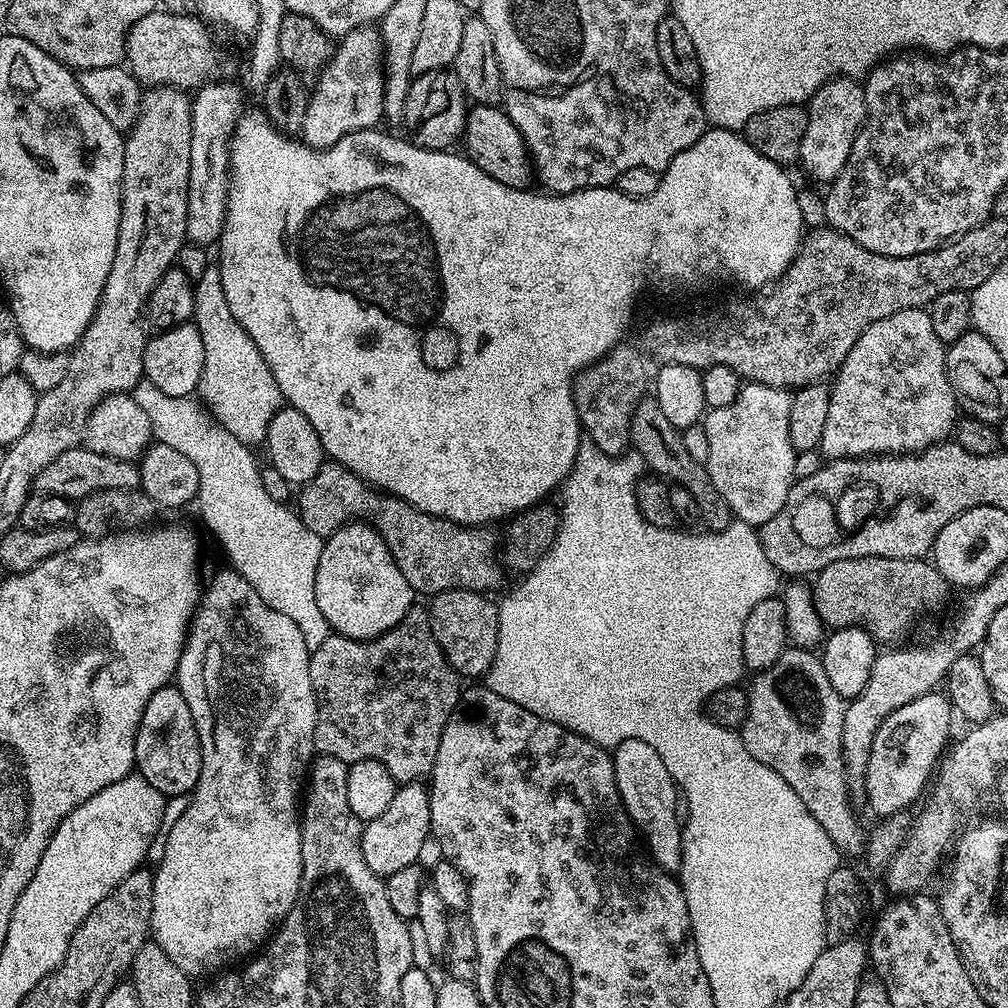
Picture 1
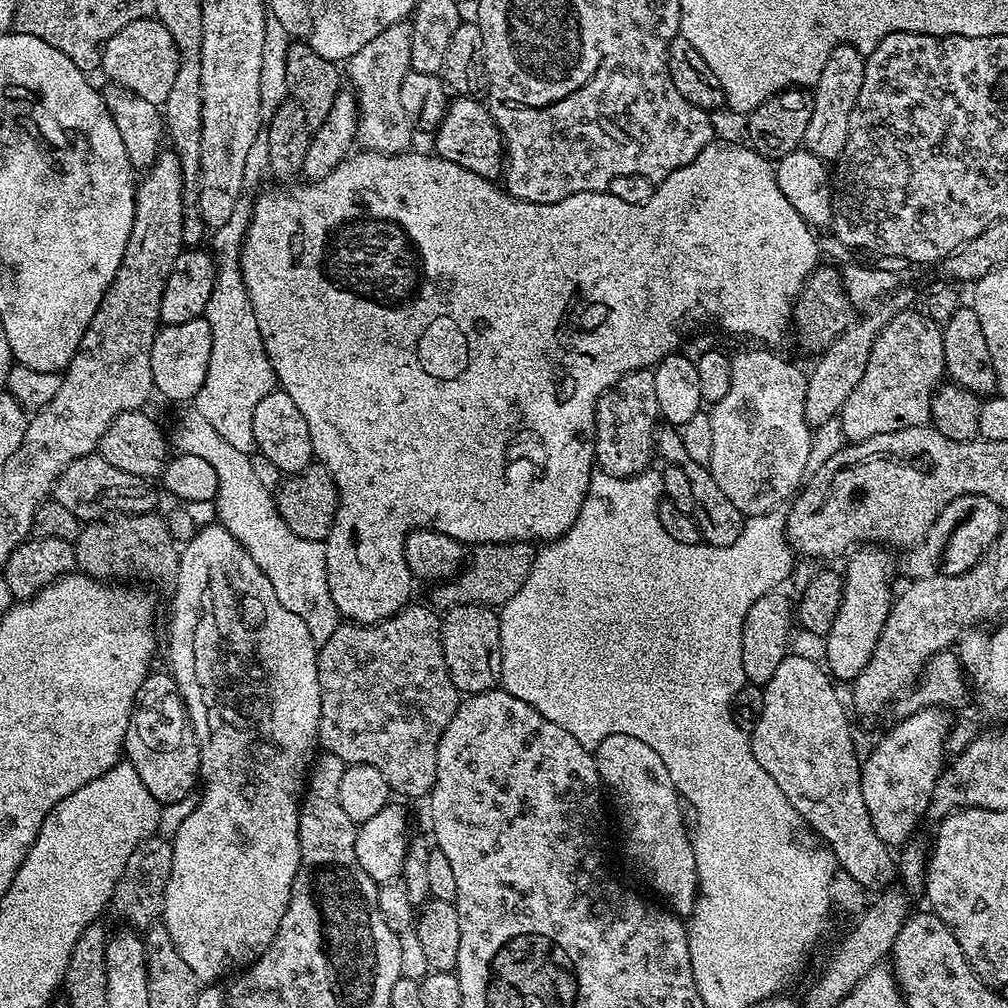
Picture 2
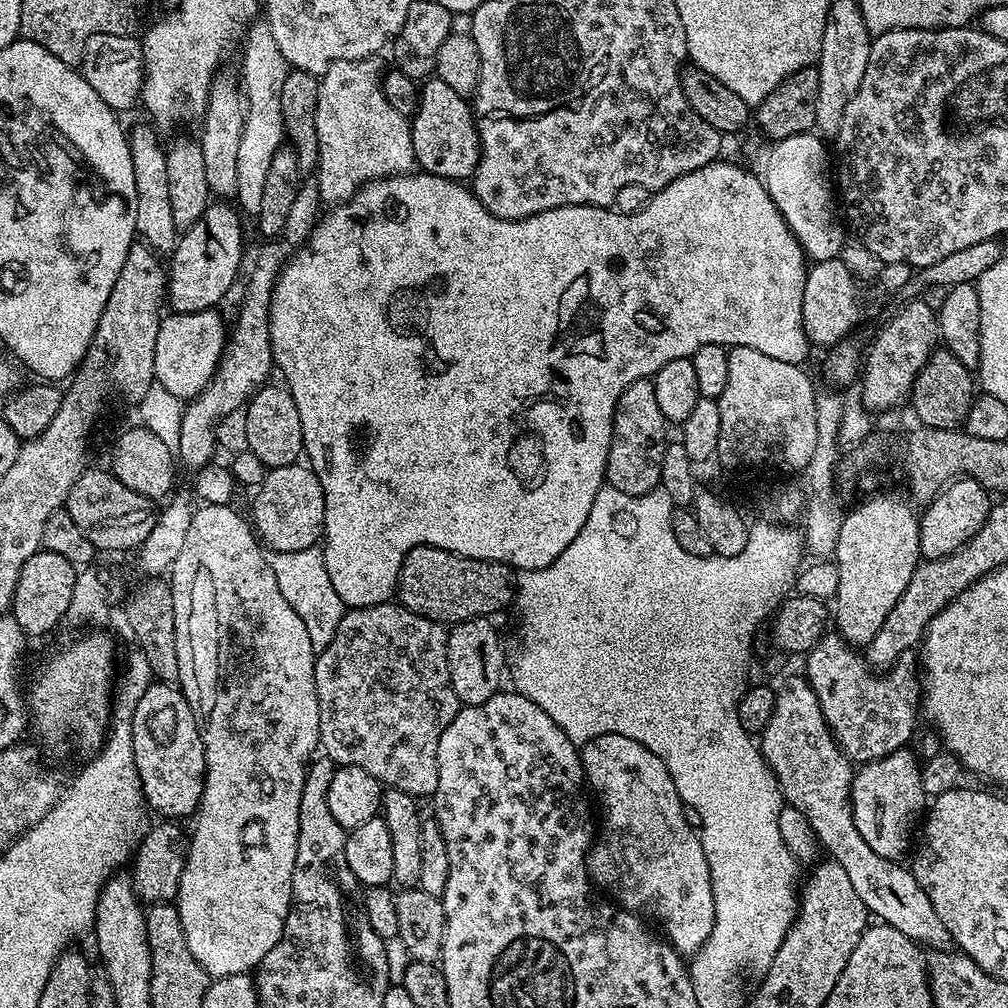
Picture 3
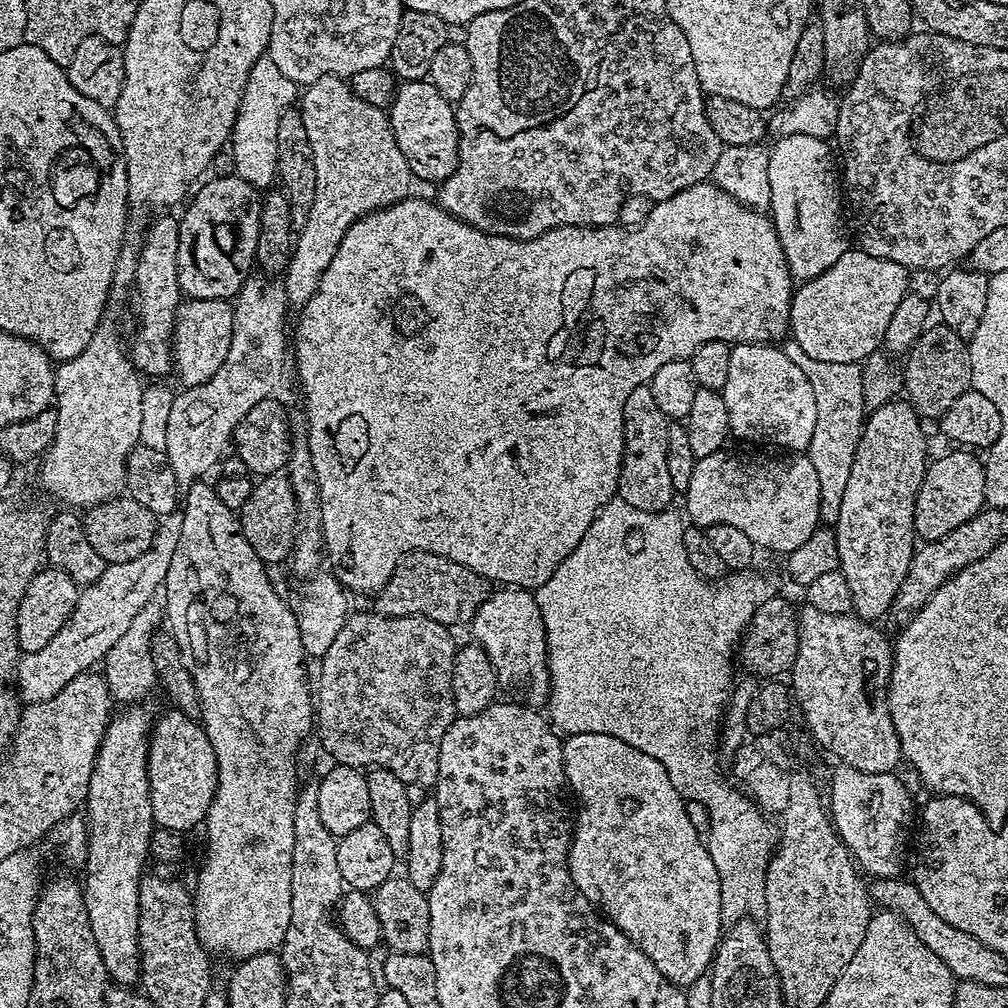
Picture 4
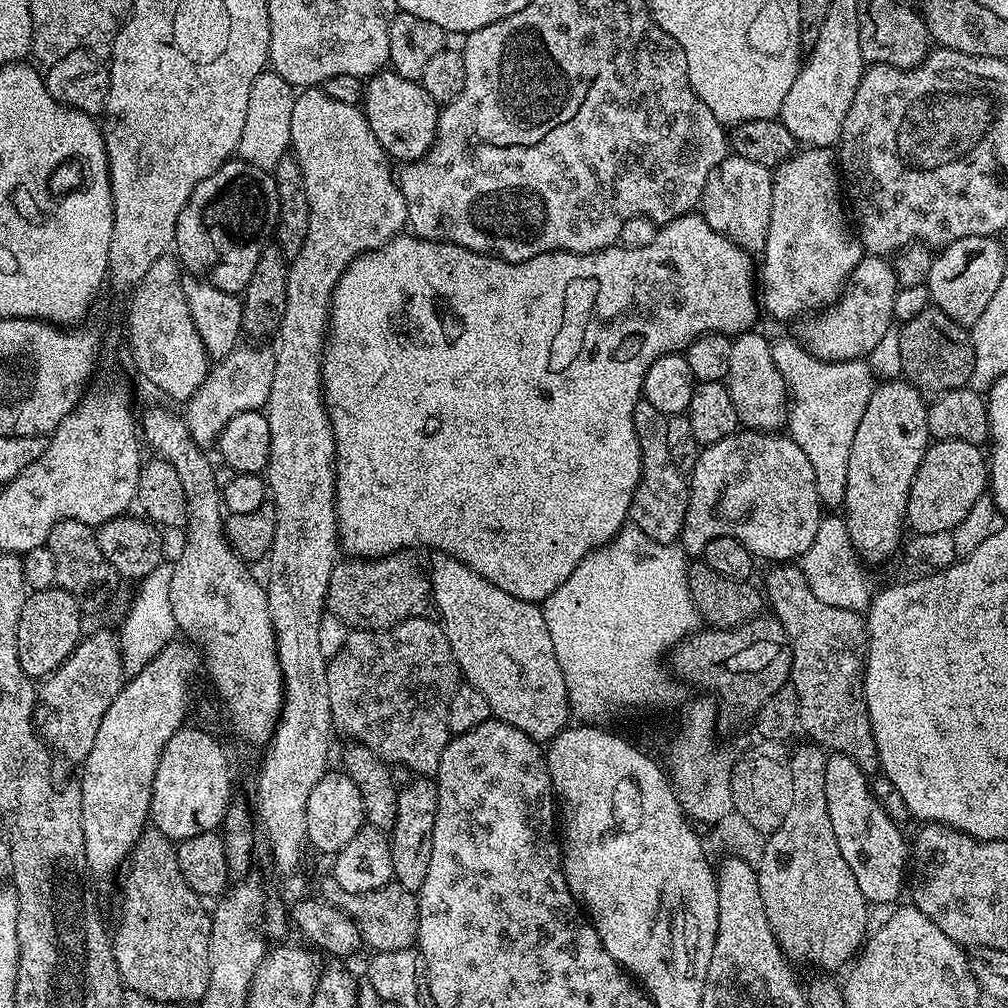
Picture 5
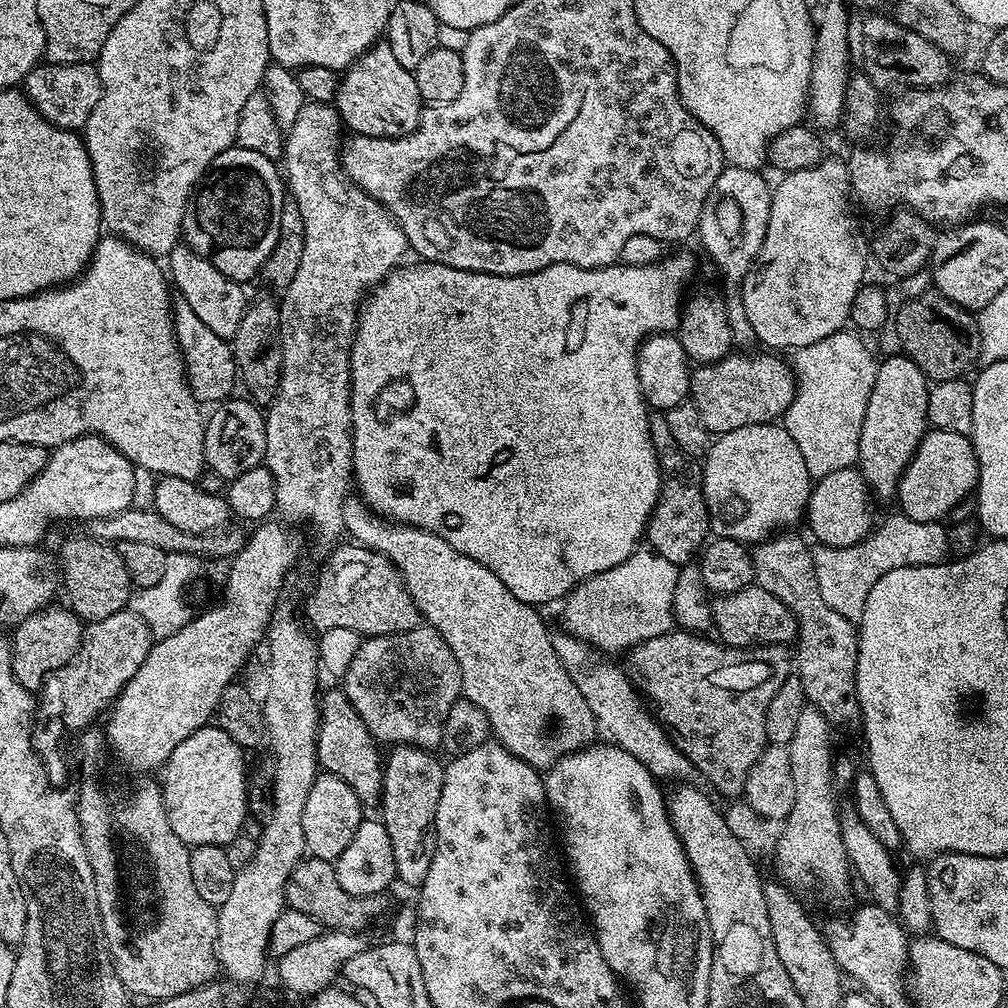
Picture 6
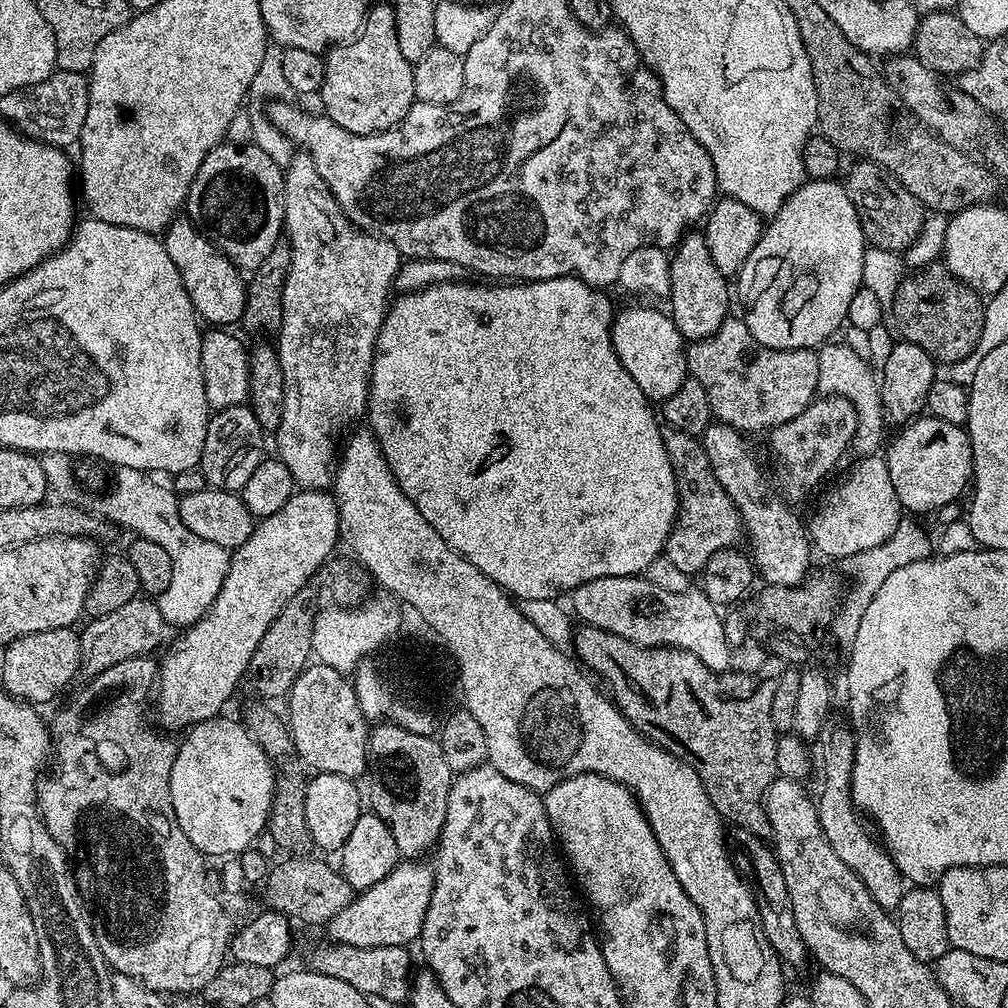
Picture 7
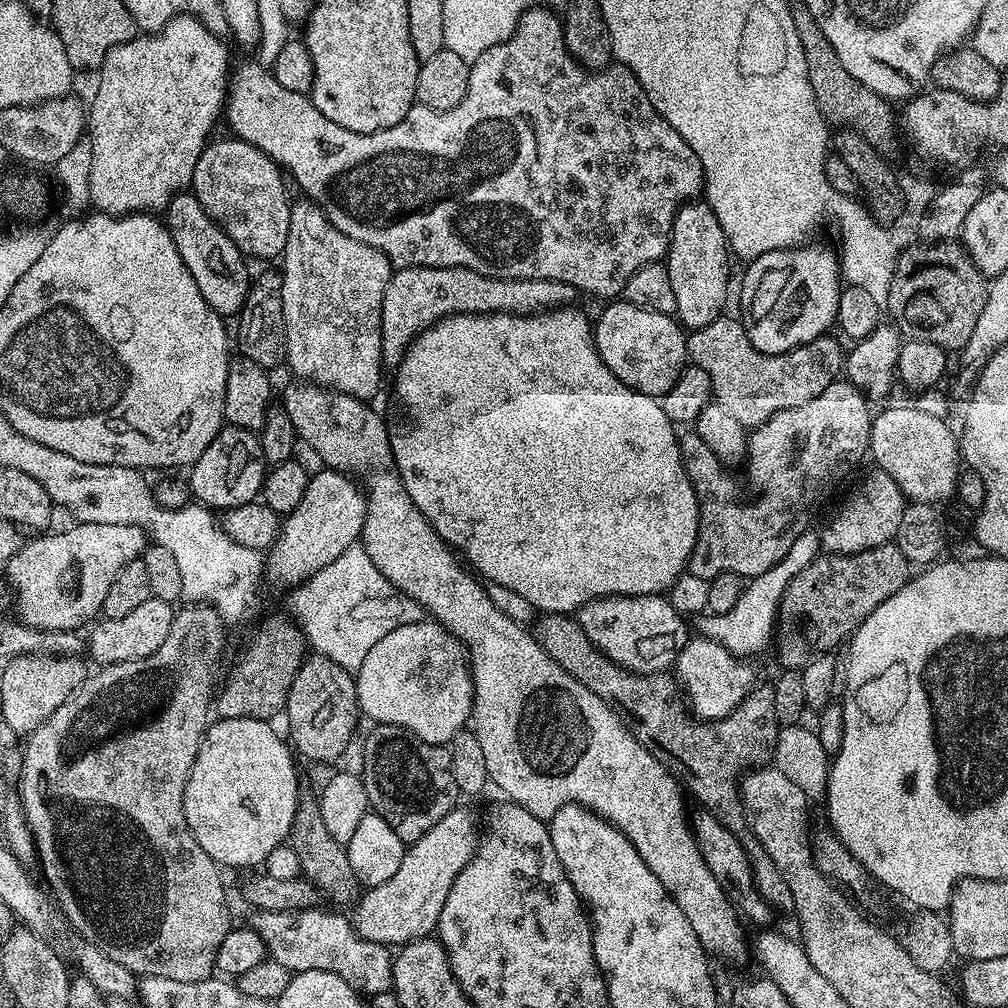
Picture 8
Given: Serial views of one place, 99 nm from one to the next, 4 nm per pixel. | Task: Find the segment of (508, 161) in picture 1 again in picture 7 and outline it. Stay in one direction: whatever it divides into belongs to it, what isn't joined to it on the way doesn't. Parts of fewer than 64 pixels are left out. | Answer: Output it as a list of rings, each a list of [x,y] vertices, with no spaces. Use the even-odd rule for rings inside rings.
[[[373,3],[360,33],[346,44],[329,48],[324,65],[326,78],[320,87],[318,100],[324,103],[323,115],[342,126],[342,130],[350,130],[359,136],[385,132],[387,128],[401,124],[410,106],[417,103],[413,65],[402,58],[391,3]]]

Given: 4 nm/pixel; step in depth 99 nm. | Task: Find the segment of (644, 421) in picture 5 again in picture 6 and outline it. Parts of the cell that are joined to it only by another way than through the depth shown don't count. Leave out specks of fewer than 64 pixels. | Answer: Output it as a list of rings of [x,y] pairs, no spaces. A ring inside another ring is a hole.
[[[663,414],[649,415],[648,421],[652,445],[656,458],[660,461],[662,483],[660,497],[654,506],[652,517],[648,519],[646,544],[648,540],[647,547],[666,558],[666,562],[681,566],[703,549],[710,536],[701,465],[680,451],[680,447],[674,442],[674,434],[670,434],[670,426],[666,426]]]

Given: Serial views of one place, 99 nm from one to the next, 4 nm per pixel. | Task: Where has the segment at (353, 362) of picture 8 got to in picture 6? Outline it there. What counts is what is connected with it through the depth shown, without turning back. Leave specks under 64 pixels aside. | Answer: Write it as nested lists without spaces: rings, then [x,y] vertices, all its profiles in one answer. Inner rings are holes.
[[[308,102],[286,132],[282,172],[290,200],[301,210],[302,226],[306,226],[306,246],[302,250],[298,272],[282,292],[284,300],[279,301],[281,378],[275,399],[266,408],[266,450],[262,463],[274,478],[276,512],[284,515],[285,521],[309,524],[317,542],[327,546],[335,545],[345,535],[342,506],[353,483],[350,350],[356,336],[358,313],[365,297],[410,252],[406,234],[396,225],[395,218],[344,173],[340,130],[342,132],[340,113],[332,104]]]

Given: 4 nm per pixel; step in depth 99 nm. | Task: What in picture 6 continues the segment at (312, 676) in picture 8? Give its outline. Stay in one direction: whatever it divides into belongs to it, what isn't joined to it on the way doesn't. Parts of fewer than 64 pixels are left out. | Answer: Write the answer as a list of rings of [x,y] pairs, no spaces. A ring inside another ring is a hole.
[[[339,687],[323,693],[320,698],[320,733],[316,735],[316,763],[323,771],[334,774],[358,794],[361,805],[379,805],[384,792],[384,766],[378,741],[366,730],[366,722],[358,718],[358,710],[350,706],[350,698]]]

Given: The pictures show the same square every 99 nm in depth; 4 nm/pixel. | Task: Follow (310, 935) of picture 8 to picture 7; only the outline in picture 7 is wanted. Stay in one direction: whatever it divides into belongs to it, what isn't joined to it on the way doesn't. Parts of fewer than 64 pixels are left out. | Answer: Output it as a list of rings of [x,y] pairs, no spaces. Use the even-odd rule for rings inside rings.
[[[323,942],[308,956],[307,967],[318,974],[338,978],[338,982],[346,982],[346,986],[354,986],[354,990],[363,992],[369,998],[377,1001],[385,1000],[388,1004],[400,1004],[409,999],[412,990],[412,956],[407,947],[398,946],[346,946]]]

